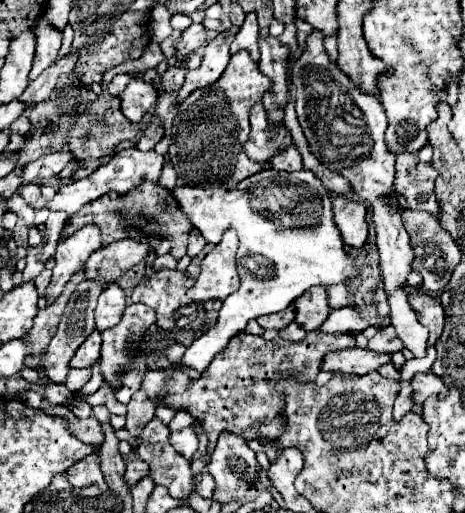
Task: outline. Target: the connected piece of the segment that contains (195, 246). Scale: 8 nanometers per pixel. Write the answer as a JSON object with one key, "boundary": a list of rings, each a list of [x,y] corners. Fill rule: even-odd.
{"boundary":[[[192,227],[192,231],[188,233],[188,255],[196,257],[204,245],[206,245],[206,239],[200,235],[200,231],[196,231],[196,227]]]}

